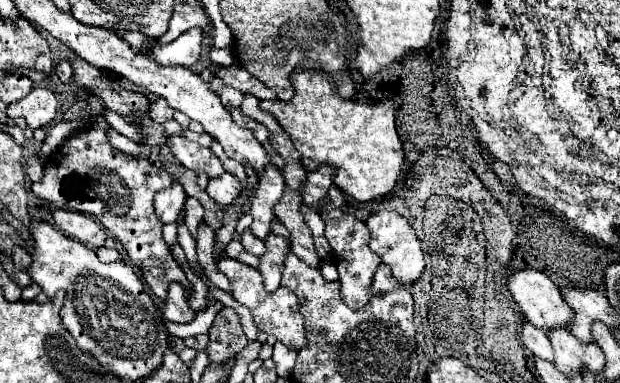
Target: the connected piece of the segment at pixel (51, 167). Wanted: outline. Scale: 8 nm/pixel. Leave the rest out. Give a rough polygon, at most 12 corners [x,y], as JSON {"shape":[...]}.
{"shape":[[100,115],[44,163],[32,193],[100,219],[166,301],[192,285],[162,239],[172,177],[128,157]]}

